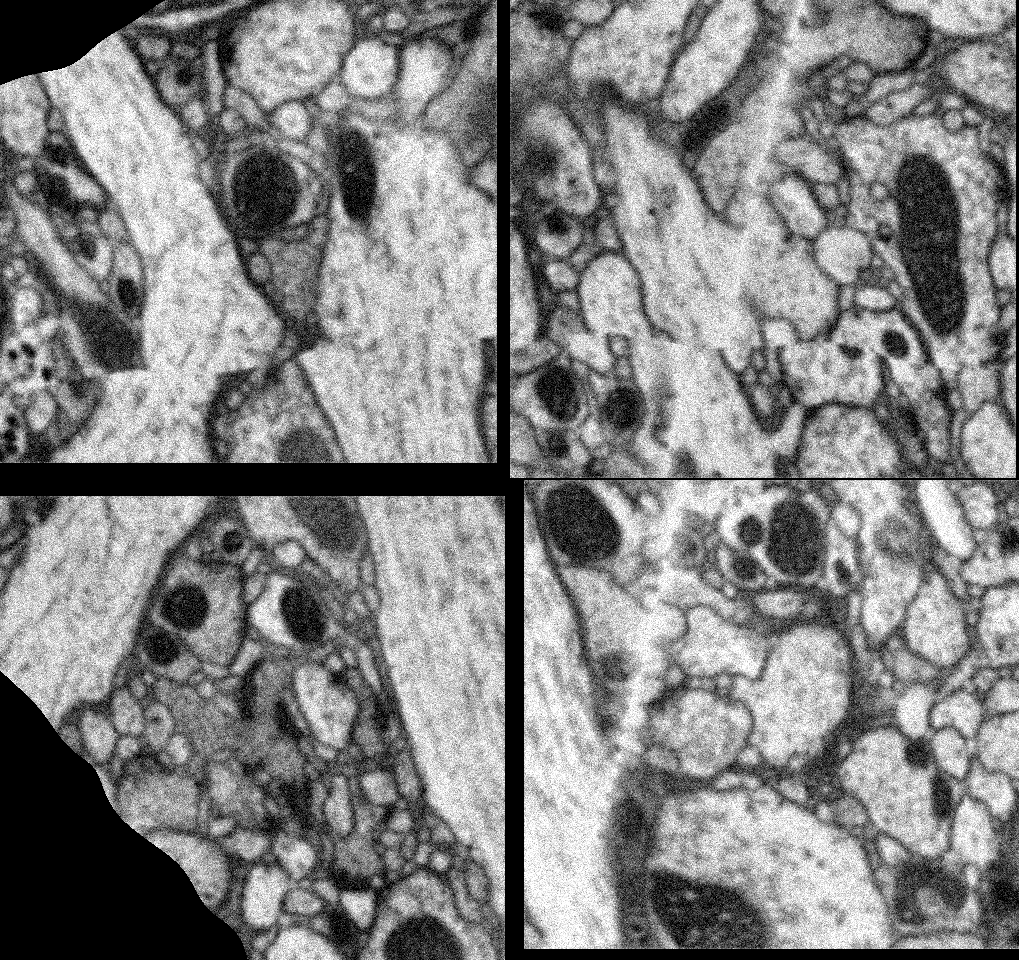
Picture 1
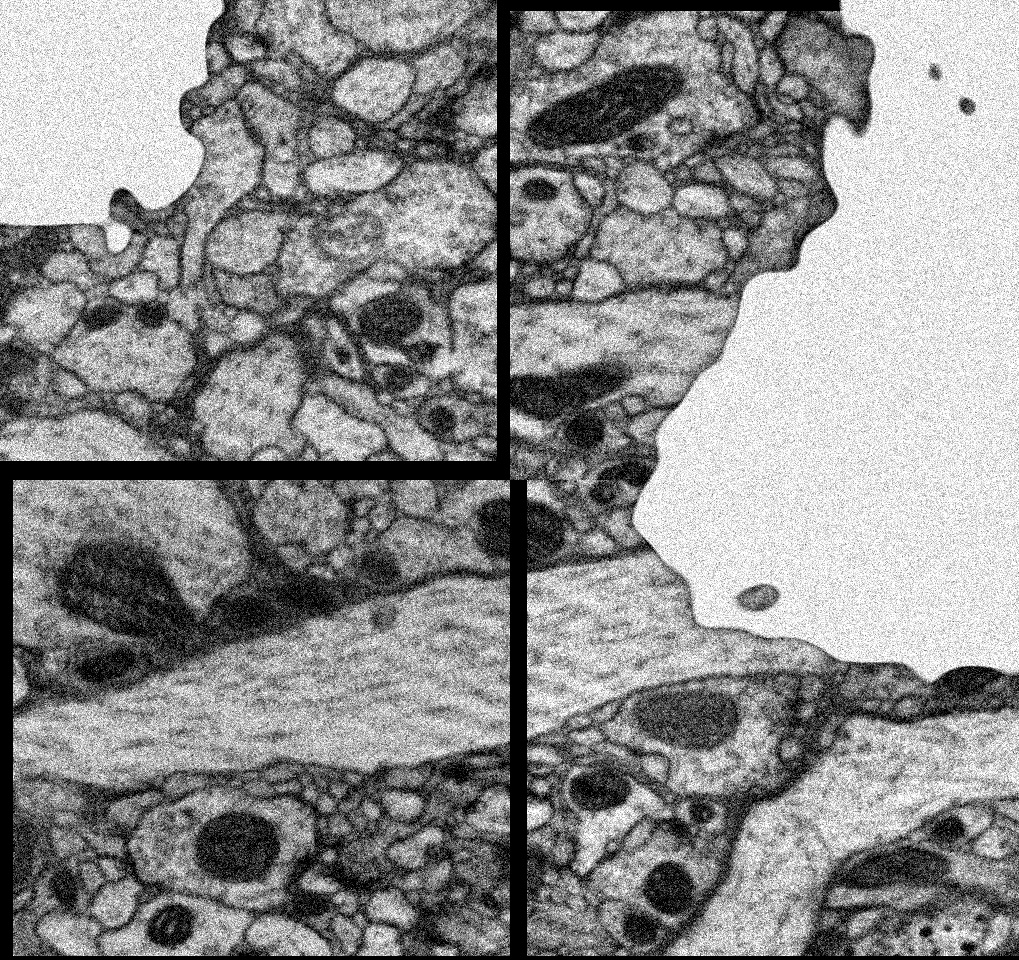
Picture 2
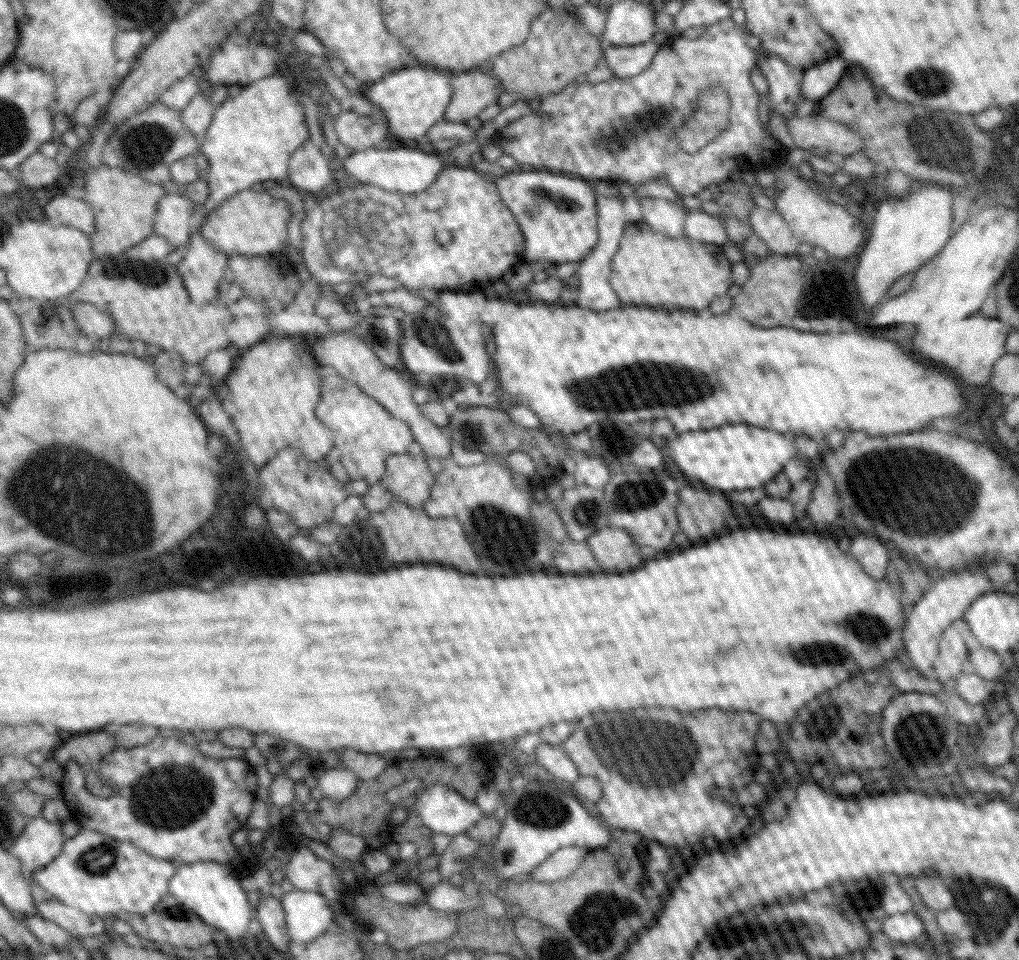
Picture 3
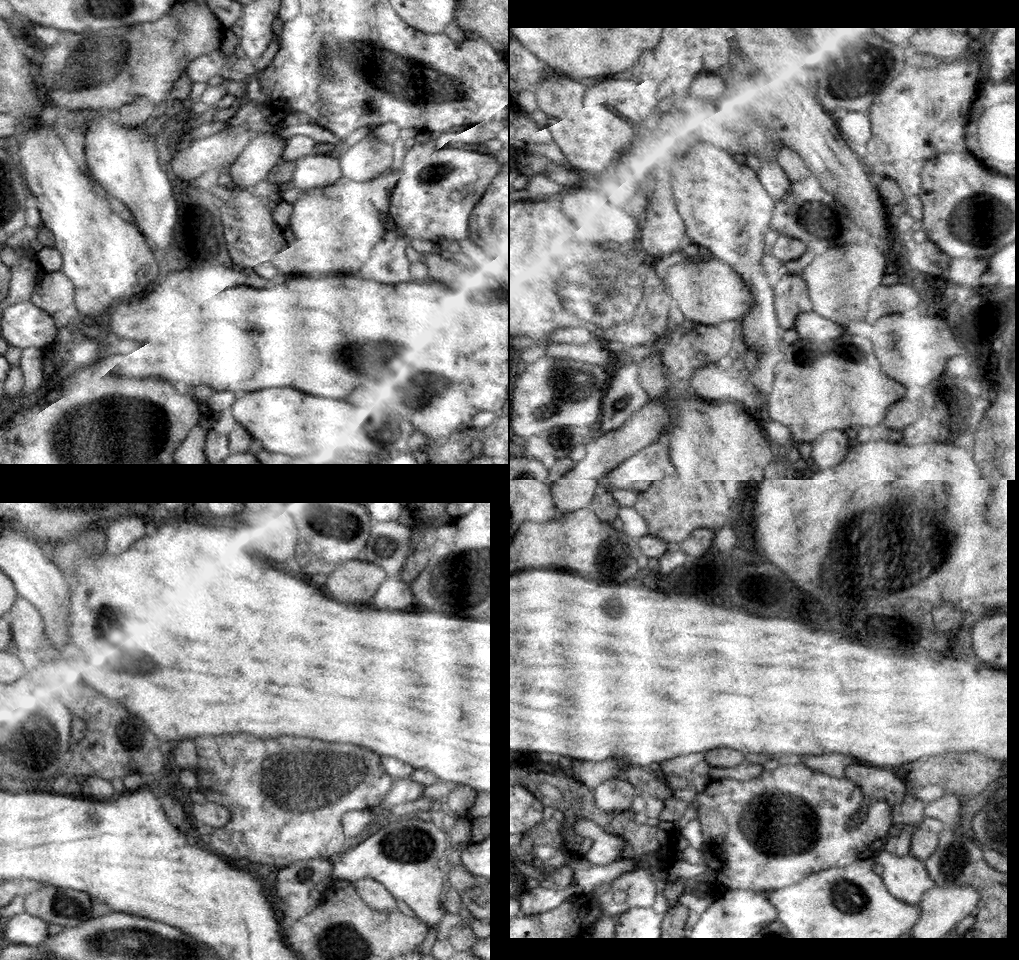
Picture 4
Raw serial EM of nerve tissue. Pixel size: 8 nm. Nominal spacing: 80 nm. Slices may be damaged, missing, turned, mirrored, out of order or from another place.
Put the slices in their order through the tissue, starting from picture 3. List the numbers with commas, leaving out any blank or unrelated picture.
3, 4, 2, 1

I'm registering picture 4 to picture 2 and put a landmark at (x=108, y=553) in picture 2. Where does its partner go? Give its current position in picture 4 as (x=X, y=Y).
(x=883, y=523)

